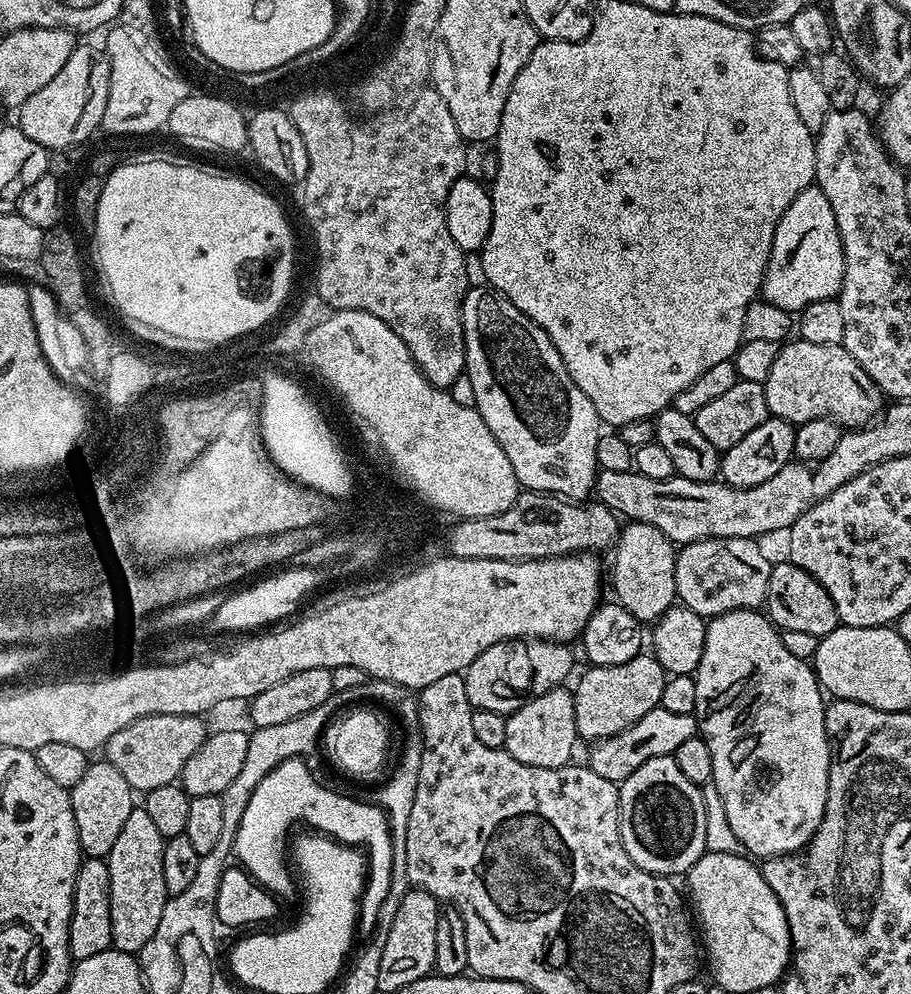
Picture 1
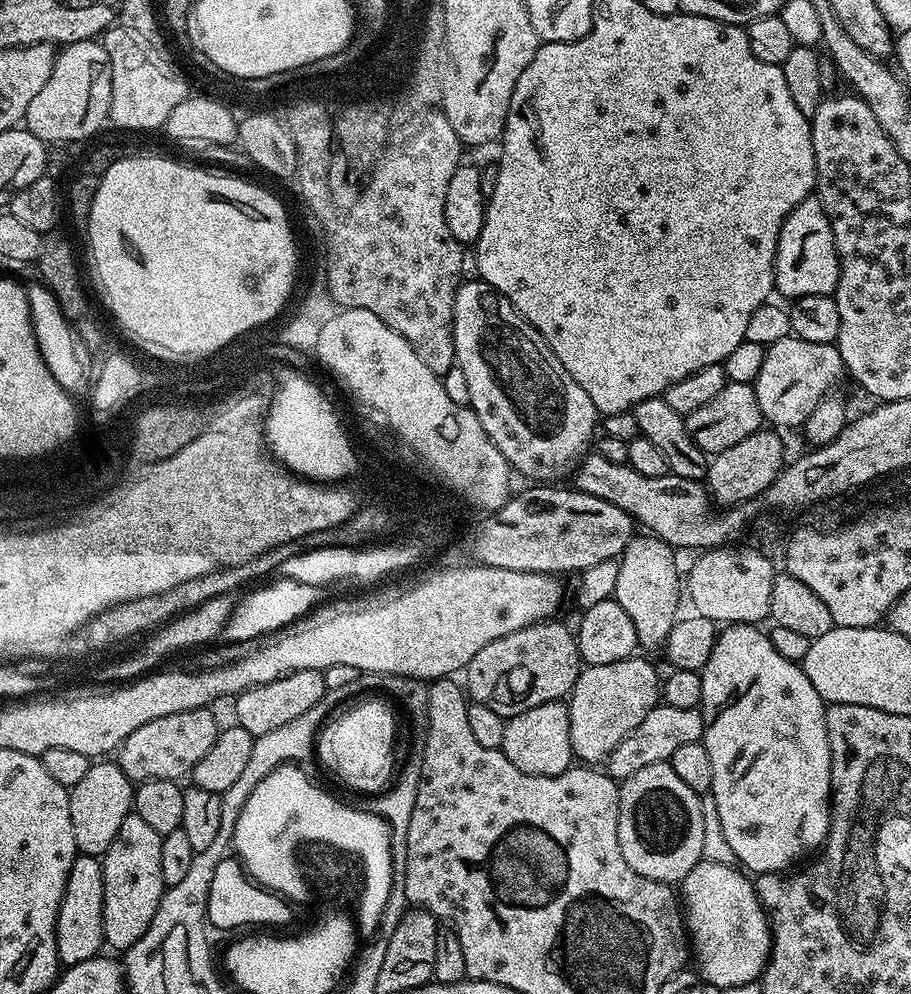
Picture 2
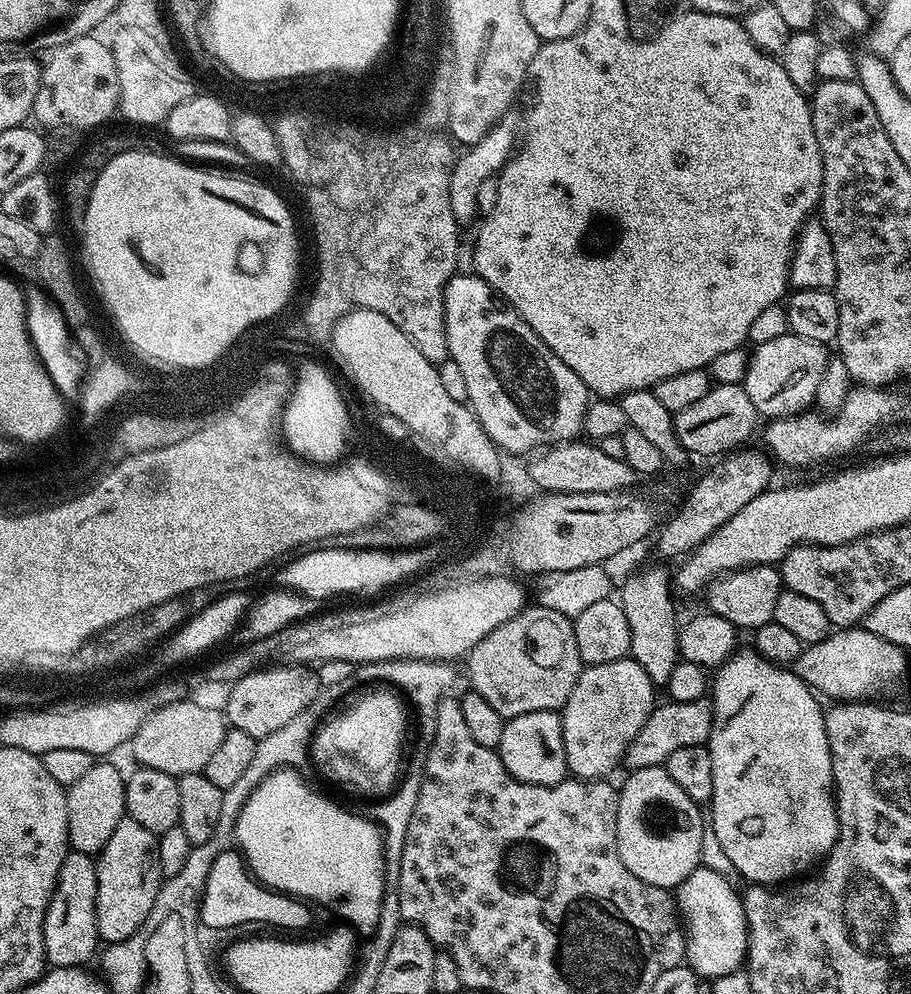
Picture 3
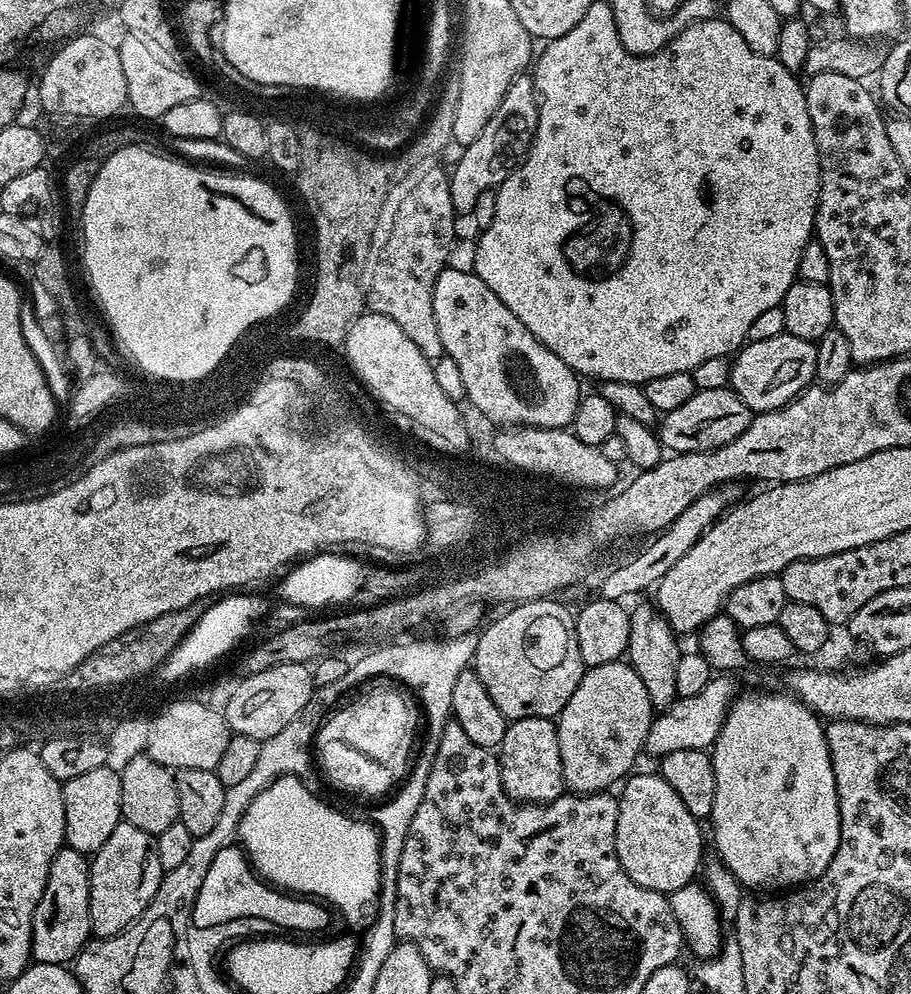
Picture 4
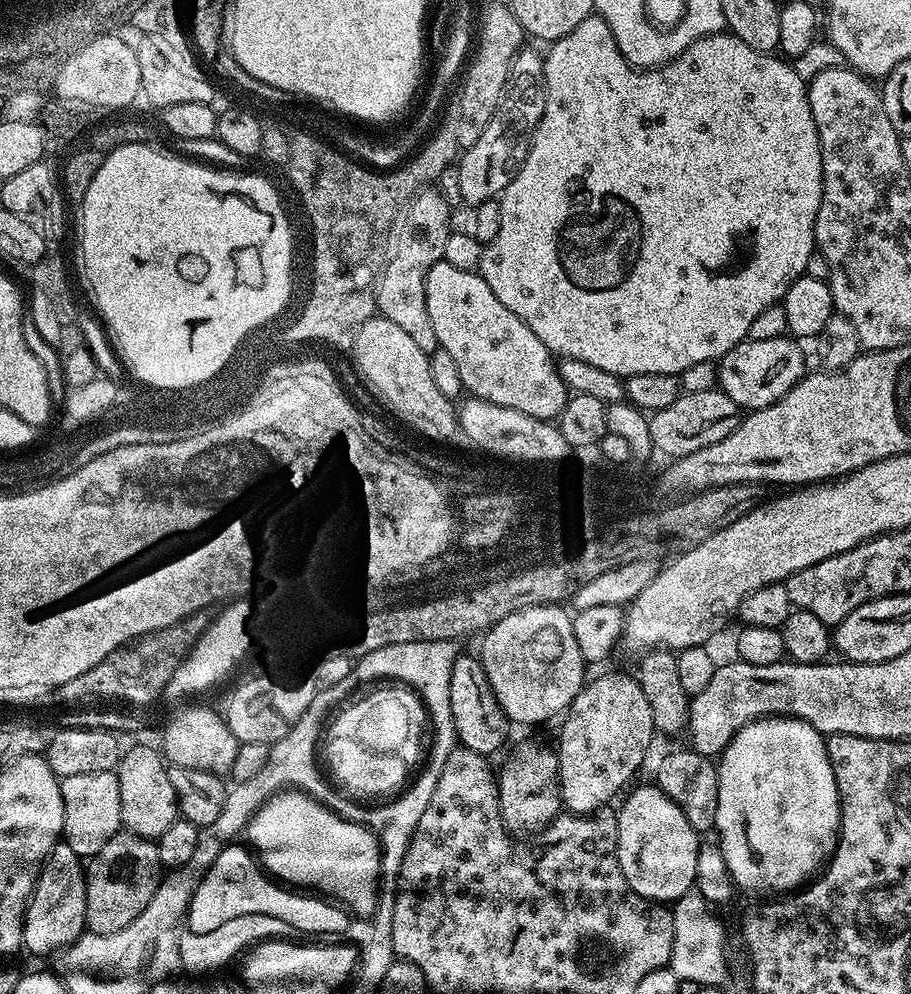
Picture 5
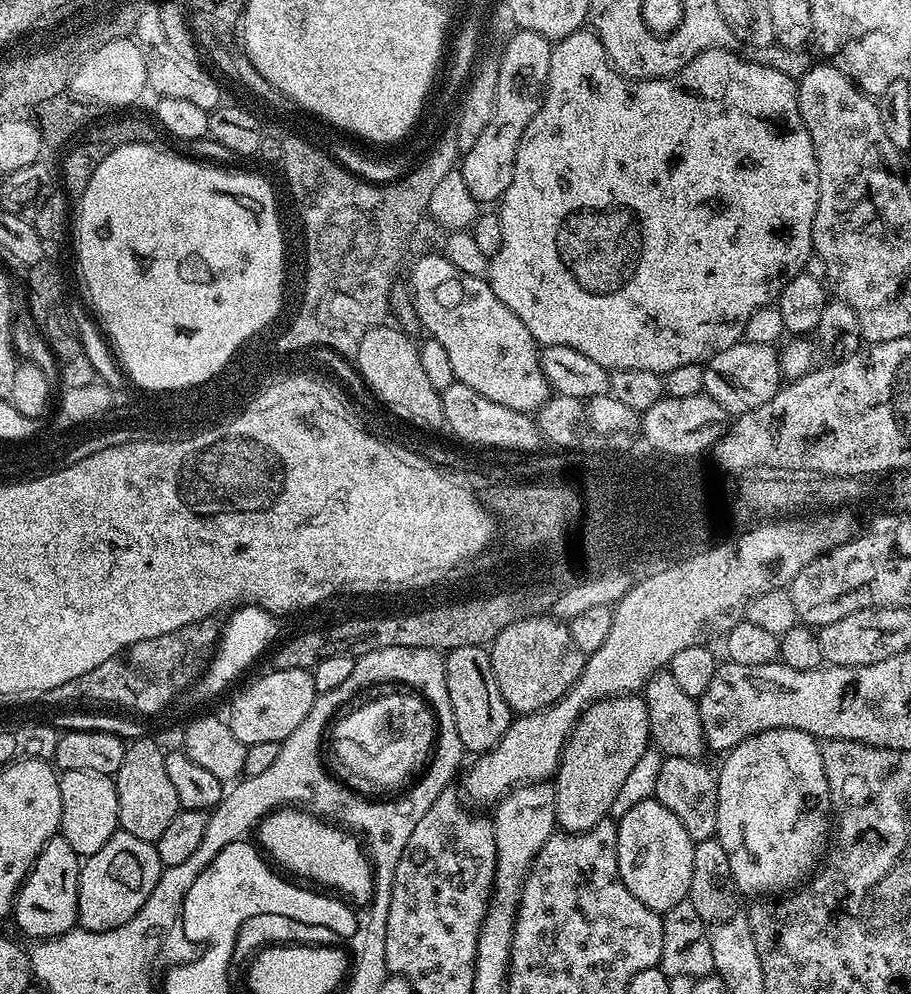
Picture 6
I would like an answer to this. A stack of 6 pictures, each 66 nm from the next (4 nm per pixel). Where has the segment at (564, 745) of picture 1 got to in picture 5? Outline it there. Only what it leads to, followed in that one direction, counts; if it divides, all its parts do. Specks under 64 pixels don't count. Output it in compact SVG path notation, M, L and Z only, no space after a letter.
M520 744L504 769L499 769L496 789L500 799L500 813L509 832L539 833L562 812L560 759L551 747L548 749L540 744Z

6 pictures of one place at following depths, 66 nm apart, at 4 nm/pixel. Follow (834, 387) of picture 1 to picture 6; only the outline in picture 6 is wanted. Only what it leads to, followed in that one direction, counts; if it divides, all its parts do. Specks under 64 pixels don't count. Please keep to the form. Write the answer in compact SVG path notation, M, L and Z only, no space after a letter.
M741 339L739 344L714 354L704 364L703 395L714 398L729 414L749 412L754 406L762 406L762 402L770 402L781 386L780 353L773 346L758 346Z

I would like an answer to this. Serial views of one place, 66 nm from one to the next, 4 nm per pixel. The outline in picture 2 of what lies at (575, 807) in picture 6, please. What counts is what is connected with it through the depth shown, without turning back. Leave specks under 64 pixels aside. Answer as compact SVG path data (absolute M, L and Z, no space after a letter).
M643 655L627 656L622 662L606 662L606 666L587 665L574 682L567 697L570 714L570 746L573 757L588 766L607 761L608 756L650 714L662 696L662 676Z

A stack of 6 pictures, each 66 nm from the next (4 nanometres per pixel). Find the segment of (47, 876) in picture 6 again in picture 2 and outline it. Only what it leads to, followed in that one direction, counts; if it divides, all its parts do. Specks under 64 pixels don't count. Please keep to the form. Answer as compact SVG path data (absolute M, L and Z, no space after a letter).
M77 855L76 861L70 866L70 876L66 878L66 890L62 894L62 906L58 910L56 923L56 945L61 965L86 962L101 955L105 947L102 926L103 905L104 865L101 857Z

